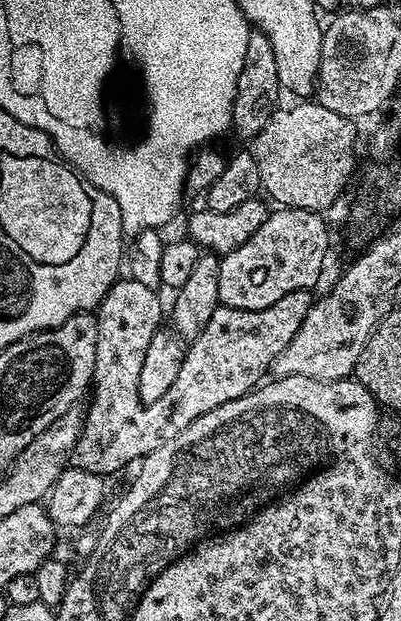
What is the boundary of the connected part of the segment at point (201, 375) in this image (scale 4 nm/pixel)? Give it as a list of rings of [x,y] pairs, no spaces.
[[[128,278],[118,279],[109,288],[97,308],[95,370],[87,407],[85,409],[85,425],[77,439],[71,460],[74,465],[91,474],[99,474],[106,478],[112,472],[125,468],[129,463],[140,462],[150,456],[159,446],[171,442],[171,438],[183,434],[195,418],[223,406],[223,402],[231,402],[240,396],[246,396],[266,379],[272,369],[275,358],[287,350],[287,342],[295,338],[299,326],[303,326],[303,318],[307,318],[307,310],[311,310],[315,299],[312,291],[292,292],[279,302],[267,306],[263,310],[239,310],[218,306],[215,314],[211,314],[211,322],[198,334],[197,339],[188,345],[187,355],[179,370],[179,378],[171,385],[171,390],[159,398],[159,402],[142,404],[139,398],[139,375],[143,367],[144,355],[147,354],[148,343],[154,332],[162,325],[163,308],[160,293],[143,282],[135,282]]]

